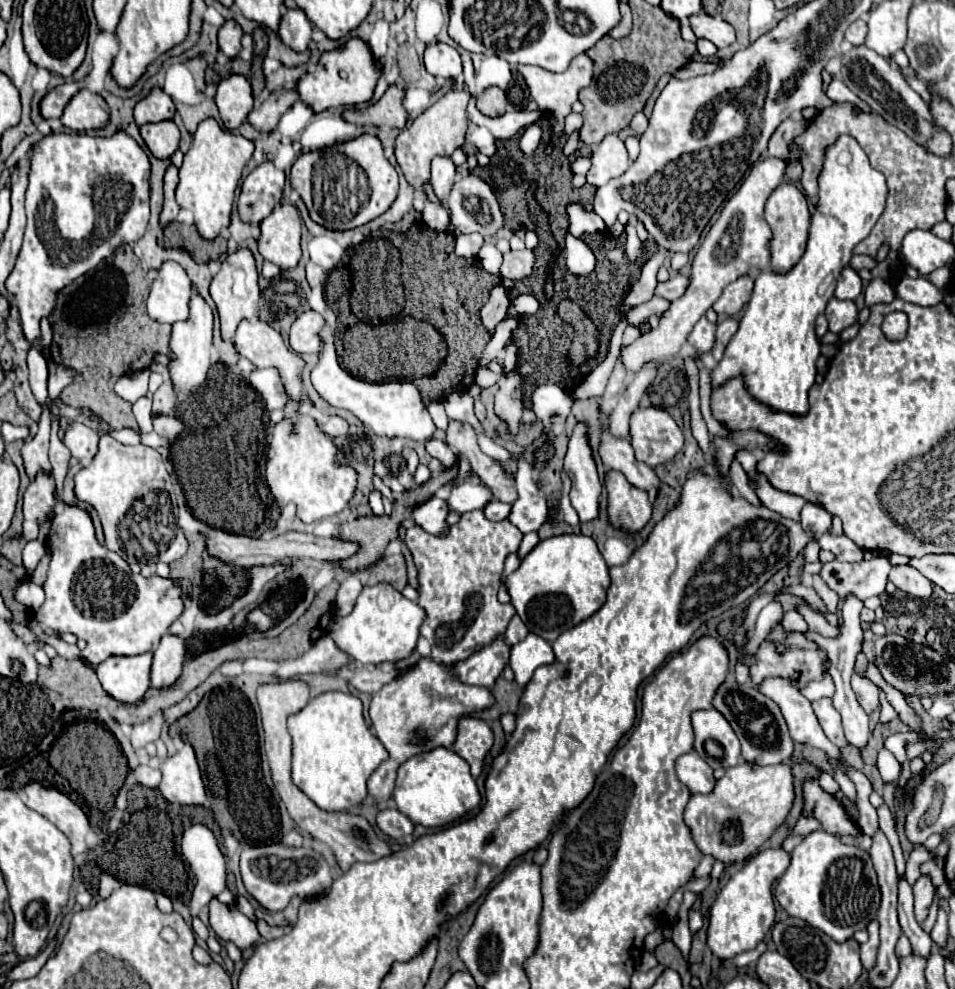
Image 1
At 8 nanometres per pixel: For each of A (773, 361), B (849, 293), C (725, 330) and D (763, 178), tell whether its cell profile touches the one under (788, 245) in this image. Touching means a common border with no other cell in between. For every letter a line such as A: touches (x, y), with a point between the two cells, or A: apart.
A: touches (804, 251)
B: apart
C: apart
D: touches (768, 223)

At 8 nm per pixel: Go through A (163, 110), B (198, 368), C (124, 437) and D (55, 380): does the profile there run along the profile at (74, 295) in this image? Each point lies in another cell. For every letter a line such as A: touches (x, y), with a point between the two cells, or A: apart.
A: apart
B: touches (169, 340)
C: touches (126, 427)
D: touches (68, 368)

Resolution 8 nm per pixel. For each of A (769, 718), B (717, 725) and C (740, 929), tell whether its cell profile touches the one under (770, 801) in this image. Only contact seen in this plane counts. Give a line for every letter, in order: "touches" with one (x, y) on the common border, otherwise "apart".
A: touches (764, 765)
B: touches (734, 766)
C: touches (752, 855)

